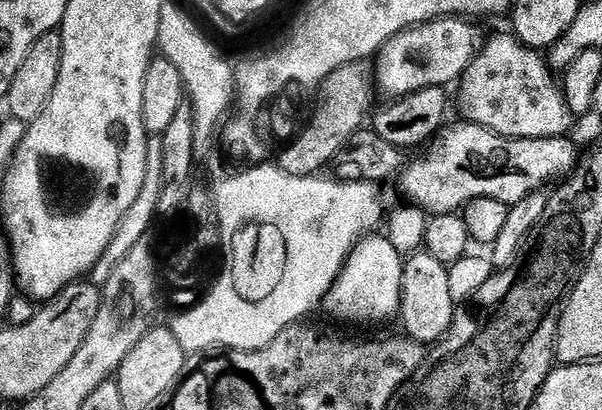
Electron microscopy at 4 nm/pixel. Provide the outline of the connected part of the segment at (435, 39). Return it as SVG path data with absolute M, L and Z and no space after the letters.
M460 16L436 18L394 35L375 55L375 85L380 85L382 93L392 94L388 96L412 94L431 86L448 88L452 81L453 85L482 45L479 32L468 22Z

